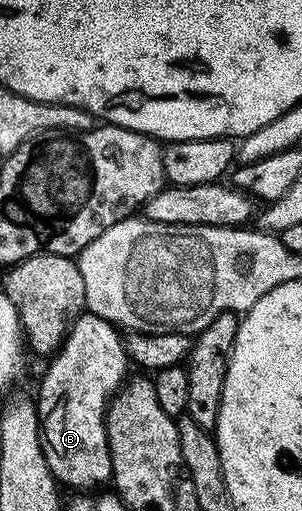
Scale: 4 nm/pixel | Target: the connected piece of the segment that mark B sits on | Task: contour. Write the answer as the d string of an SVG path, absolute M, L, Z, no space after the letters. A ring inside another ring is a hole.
M83 311L72 323L64 343L47 361L44 381L40 384L38 411L40 414L40 439L44 441L46 462L52 471L52 477L61 485L76 490L96 490L99 484L107 485L112 479L110 446L104 425L104 415L113 396L120 391L129 375L130 361L126 340L115 324L98 318L90 311Z

